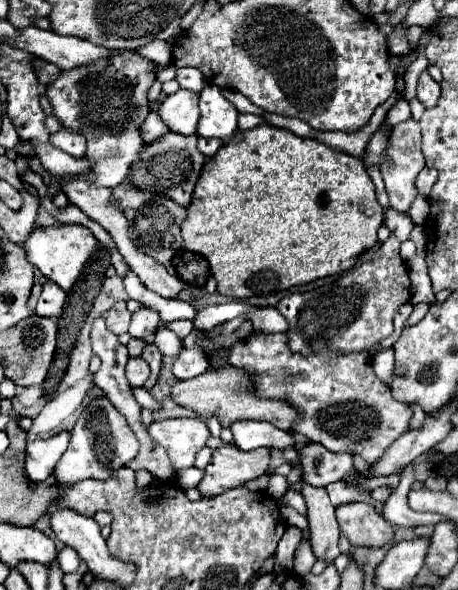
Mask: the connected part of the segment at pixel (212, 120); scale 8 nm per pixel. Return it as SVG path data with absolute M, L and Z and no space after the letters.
M208 84L200 92L200 122L198 134L204 138L228 140L238 128L236 106L222 96L218 86Z

